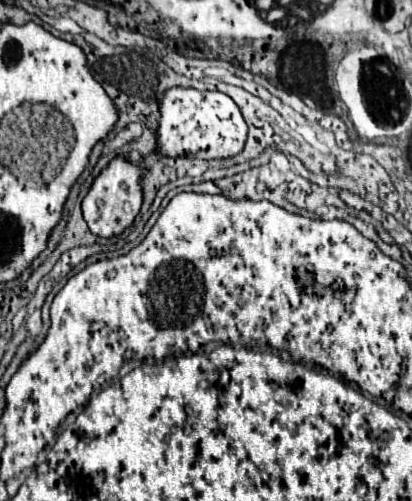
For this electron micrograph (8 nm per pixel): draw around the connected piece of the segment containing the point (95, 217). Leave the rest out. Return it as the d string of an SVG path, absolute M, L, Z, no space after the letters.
M116 158L108 164L106 170L102 170L102 174L94 180L90 192L82 202L84 220L88 222L92 234L102 238L112 238L122 234L134 222L142 206L142 186L140 186L142 174L144 174L144 166L132 164L128 158Z

